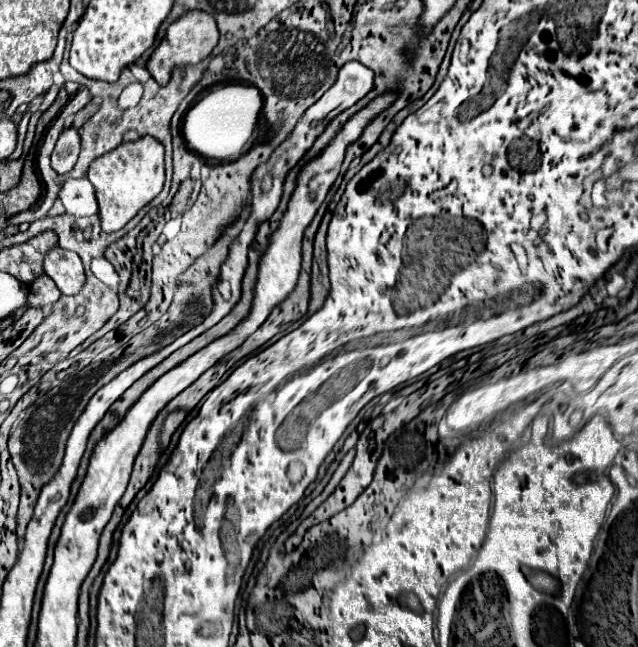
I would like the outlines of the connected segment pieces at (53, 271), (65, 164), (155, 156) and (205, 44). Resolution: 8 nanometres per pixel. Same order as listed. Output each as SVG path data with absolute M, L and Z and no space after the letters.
M54 247L46 253L44 273L54 279L64 295L76 295L86 281L80 257L74 251L62 247Z
M68 127L62 131L56 149L52 153L52 169L60 175L68 173L76 165L78 153L80 153L80 135L74 127Z
M144 135L136 141L128 141L112 149L110 153L92 161L88 169L88 179L96 189L98 215L102 219L104 233L122 229L144 205L148 205L164 185L164 145L152 137Z
M204 11L186 13L186 15L182 15L178 21L174 21L168 27L168 33L162 39L160 47L156 47L152 51L152 55L150 55L148 63L146 63L146 69L156 79L158 85L166 85L170 81L170 75L172 75L172 71L176 67L200 63L202 59L206 59L212 53L216 43L218 43L218 27L216 27L214 17L210 13L204 13Z

